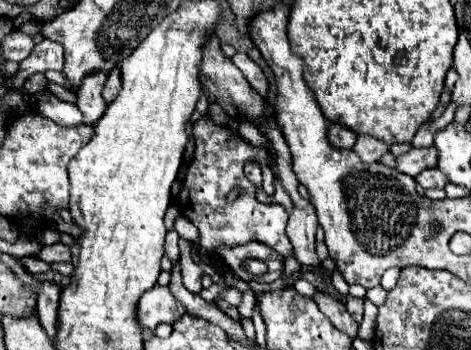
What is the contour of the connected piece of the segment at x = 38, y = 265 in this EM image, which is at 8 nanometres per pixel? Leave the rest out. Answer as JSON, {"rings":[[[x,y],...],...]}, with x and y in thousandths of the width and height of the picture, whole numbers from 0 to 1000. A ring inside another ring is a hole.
{"rings":[[[74,731],[36,737],[36,743],[68,783],[96,780],[108,771],[106,754],[91,749]]]}

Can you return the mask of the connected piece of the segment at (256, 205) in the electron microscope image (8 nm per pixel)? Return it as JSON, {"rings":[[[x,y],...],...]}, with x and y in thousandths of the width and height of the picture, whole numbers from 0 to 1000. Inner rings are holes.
{"rings":[[[439,331],[410,354],[410,383],[414,383],[414,440],[410,463],[397,480],[393,520],[384,531],[380,606],[423,651],[427,674],[418,686],[418,703],[456,720],[465,703],[507,703],[546,686],[584,709],[601,737],[609,737],[622,720],[614,680],[605,674],[614,611],[605,606],[605,594],[597,594],[584,577],[575,583],[550,577],[541,566],[546,537],[516,497],[516,474],[524,463],[546,463],[558,486],[558,543],[571,560],[584,549],[580,491],[571,491],[567,469],[571,446],[563,446],[563,423],[533,417],[495,371],[452,354]],[[499,531],[512,531],[520,549],[503,571],[486,577],[482,554]]]}

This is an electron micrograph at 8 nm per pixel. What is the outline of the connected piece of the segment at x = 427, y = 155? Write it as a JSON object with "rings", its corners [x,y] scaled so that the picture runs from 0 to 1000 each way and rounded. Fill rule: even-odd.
{"rings":[[[911,417],[911,423],[873,423],[864,440],[851,440],[843,451],[843,486],[868,497],[868,503],[885,503],[890,491],[907,486],[907,480],[924,480],[928,474],[928,423]]]}

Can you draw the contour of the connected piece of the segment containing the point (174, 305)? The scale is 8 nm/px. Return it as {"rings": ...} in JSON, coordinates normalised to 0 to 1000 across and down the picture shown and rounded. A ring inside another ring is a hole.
{"rings":[[[329,811],[321,829],[308,829],[295,857],[291,914],[304,943],[329,943],[338,920],[372,920],[393,897],[393,874],[363,840],[359,817]]]}

